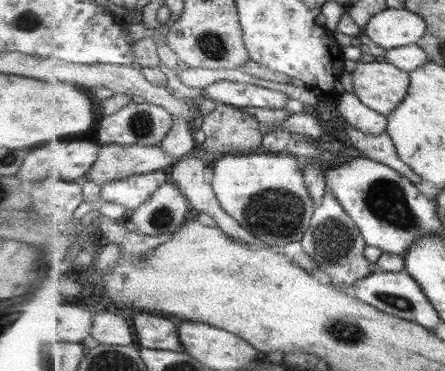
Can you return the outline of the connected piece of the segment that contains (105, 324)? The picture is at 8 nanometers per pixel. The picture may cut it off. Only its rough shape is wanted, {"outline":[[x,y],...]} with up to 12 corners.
{"outline":[[113,312],[93,317],[91,343],[135,342],[130,317]]}

